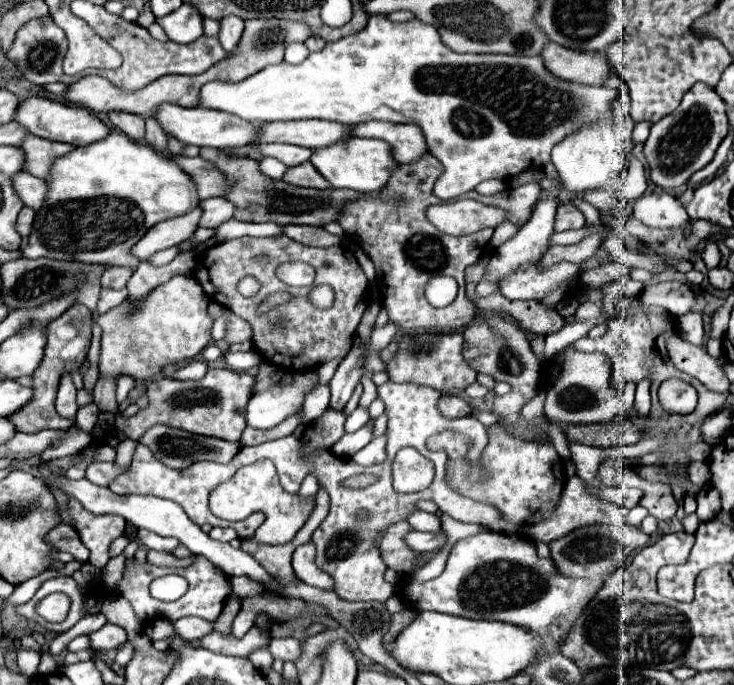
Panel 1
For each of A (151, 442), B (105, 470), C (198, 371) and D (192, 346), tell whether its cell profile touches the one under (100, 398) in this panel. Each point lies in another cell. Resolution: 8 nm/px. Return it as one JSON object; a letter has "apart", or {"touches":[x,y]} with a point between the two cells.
{"A":"apart","B":"apart","C":"apart","D":{"touches":[107,377]}}

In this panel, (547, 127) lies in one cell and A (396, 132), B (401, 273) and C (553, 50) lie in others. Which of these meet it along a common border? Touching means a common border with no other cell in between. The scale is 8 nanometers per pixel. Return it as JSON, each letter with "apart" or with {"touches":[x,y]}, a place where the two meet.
{"A":{"touches":[398,123]},"B":{"touches":[437,160]},"C":{"touches":[557,77]}}

